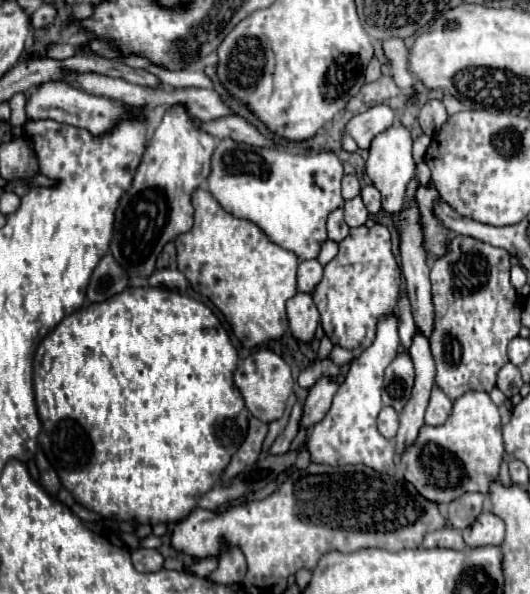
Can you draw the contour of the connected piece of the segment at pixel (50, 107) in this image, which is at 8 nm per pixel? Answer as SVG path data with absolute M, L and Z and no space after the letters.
M47 81L47 83L41 83L39 89L35 93L29 95L27 99L27 105L25 105L25 113L27 113L27 119L55 119L59 123L69 123L69 125L75 125L75 127L83 127L91 133L105 133L109 131L119 119L131 115L127 107L119 105L117 101L111 101L107 97L93 97L93 95L87 95L85 91L77 89L77 85L69 83L69 81Z

